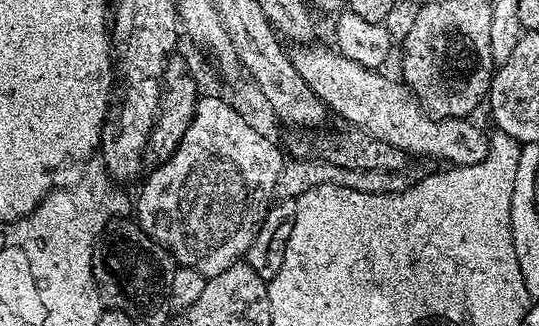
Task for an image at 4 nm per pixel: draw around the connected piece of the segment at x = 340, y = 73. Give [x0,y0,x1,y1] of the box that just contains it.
[291,45,491,167]

